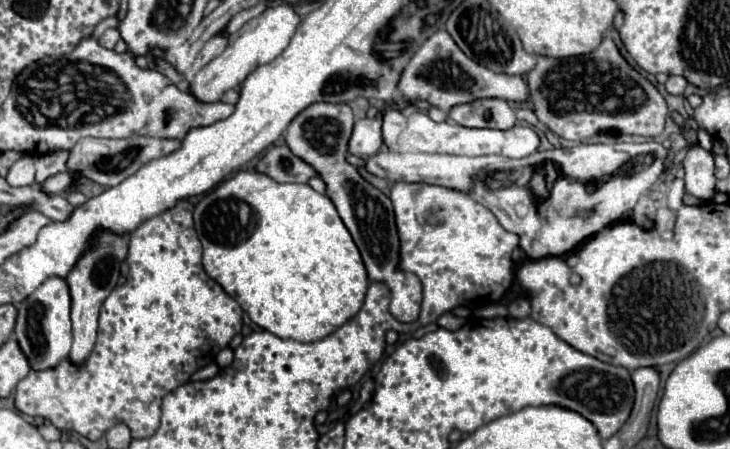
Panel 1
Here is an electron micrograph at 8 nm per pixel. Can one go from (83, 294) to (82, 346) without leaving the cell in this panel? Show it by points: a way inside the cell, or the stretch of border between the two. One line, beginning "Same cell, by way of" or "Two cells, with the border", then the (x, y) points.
Same cell, by way of (75, 318)

